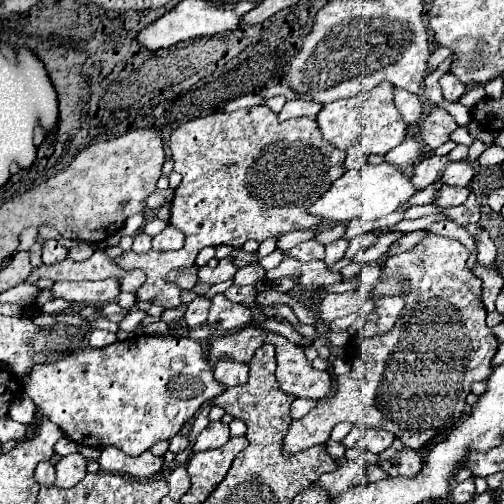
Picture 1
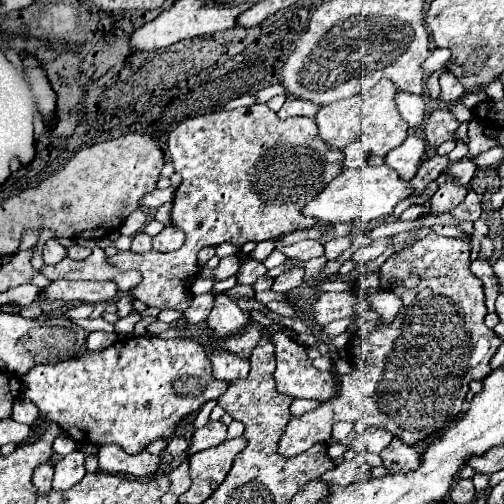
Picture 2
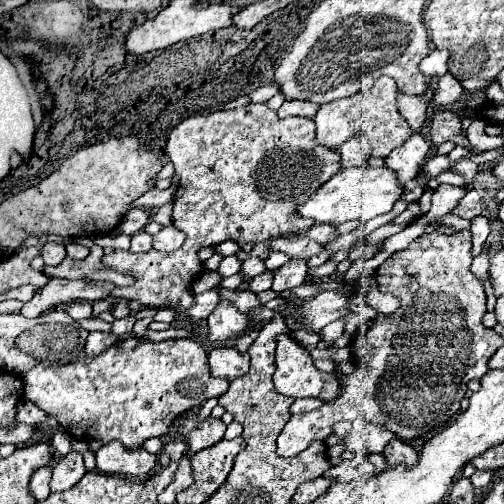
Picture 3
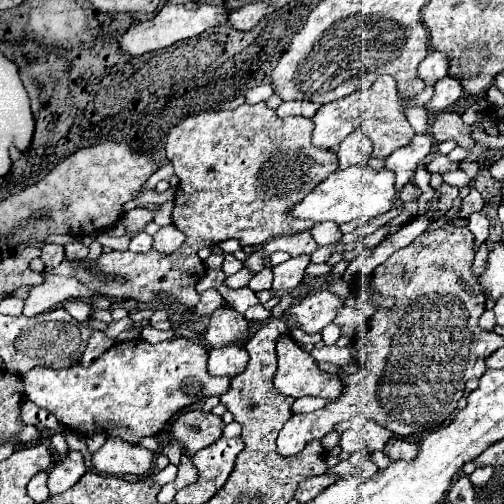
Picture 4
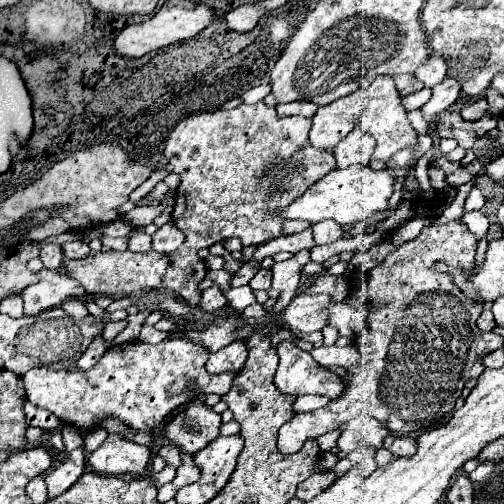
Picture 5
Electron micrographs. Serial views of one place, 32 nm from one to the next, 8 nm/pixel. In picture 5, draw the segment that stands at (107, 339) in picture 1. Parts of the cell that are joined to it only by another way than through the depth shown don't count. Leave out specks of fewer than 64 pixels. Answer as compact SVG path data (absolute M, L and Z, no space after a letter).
M100 334L94 338L94 342L88 346L88 350L84 352L84 356L78 360L78 368L80 370L88 370L88 368L92 368L100 358L102 358L102 354L108 350L108 346L102 342L102 338L100 338Z

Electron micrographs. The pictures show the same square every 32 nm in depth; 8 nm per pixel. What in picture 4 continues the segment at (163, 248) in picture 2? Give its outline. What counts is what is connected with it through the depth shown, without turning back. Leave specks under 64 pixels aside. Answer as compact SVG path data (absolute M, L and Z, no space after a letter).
M168 224L168 226L162 226L156 234L154 234L154 250L162 252L162 254L172 254L174 250L178 250L184 242L184 234L174 226L174 224Z

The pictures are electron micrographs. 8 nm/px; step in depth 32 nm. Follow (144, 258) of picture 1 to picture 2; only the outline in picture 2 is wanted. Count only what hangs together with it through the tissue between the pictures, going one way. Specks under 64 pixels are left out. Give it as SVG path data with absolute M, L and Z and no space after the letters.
M252 104L252 106L236 108L236 110L230 110L230 112L214 112L214 114L194 116L194 118L188 118L188 120L180 122L180 124L170 132L170 138L168 138L168 156L170 156L170 160L174 162L174 170L182 176L182 184L178 186L178 190L176 190L172 202L171 222L186 235L184 246L182 246L180 250L176 250L176 252L166 252L166 254L154 252L154 250L152 250L152 252L146 252L146 254L134 254L134 252L128 250L128 252L118 252L118 254L106 258L106 262L112 264L112 266L116 266L118 270L138 270L138 272L142 274L142 282L140 282L136 288L128 290L126 294L128 294L132 300L136 298L136 300L144 302L146 306L156 306L156 308L160 308L160 310L164 310L164 308L186 310L188 304L192 304L192 296L186 294L188 290L186 290L184 282L186 282L188 278L192 278L192 276L198 276L198 272L200 272L198 258L196 258L196 254L198 254L200 248L204 248L204 246L218 246L218 244L222 244L222 242L232 242L232 244L236 244L236 246L240 248L240 246L244 246L246 242L276 240L276 238L286 236L286 234L290 234L290 232L312 228L312 226L316 224L316 220L302 216L302 206L304 206L306 202L310 202L310 200L324 188L324 184L328 184L328 182L332 180L332 176L338 176L338 174L340 174L340 170L342 170L342 160L344 160L344 156L342 156L340 150L326 146L326 144L318 138L318 128L316 128L316 124L314 124L312 118L288 118L288 120L280 120L280 118L276 116L276 112L272 112L266 104Z

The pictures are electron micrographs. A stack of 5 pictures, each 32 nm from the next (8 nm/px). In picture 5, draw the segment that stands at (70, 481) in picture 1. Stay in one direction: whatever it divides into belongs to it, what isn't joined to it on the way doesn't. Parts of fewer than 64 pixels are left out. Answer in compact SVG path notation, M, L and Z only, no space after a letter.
M84 448L72 450L68 460L62 462L58 468L50 470L46 474L46 488L48 488L48 500L64 494L84 472Z

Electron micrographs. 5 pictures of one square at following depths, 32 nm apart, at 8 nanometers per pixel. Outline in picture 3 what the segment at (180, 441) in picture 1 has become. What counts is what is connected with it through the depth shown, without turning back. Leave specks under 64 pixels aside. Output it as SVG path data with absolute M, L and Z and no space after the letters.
M172 440L170 444L164 446L164 452L170 456L172 462L178 462L182 458L182 454L186 452L186 444L182 440Z

